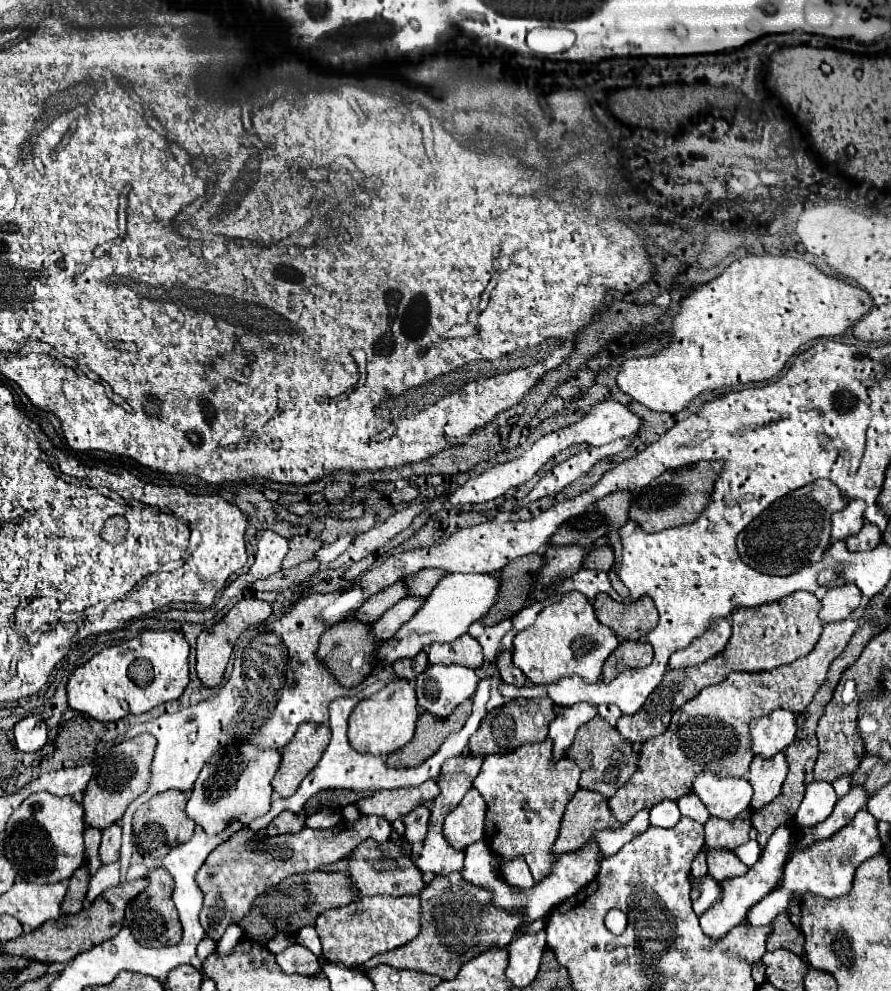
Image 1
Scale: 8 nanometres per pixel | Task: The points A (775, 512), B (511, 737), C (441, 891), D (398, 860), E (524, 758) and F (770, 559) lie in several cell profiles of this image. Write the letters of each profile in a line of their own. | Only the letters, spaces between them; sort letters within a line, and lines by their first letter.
A F
B
C
D
E

